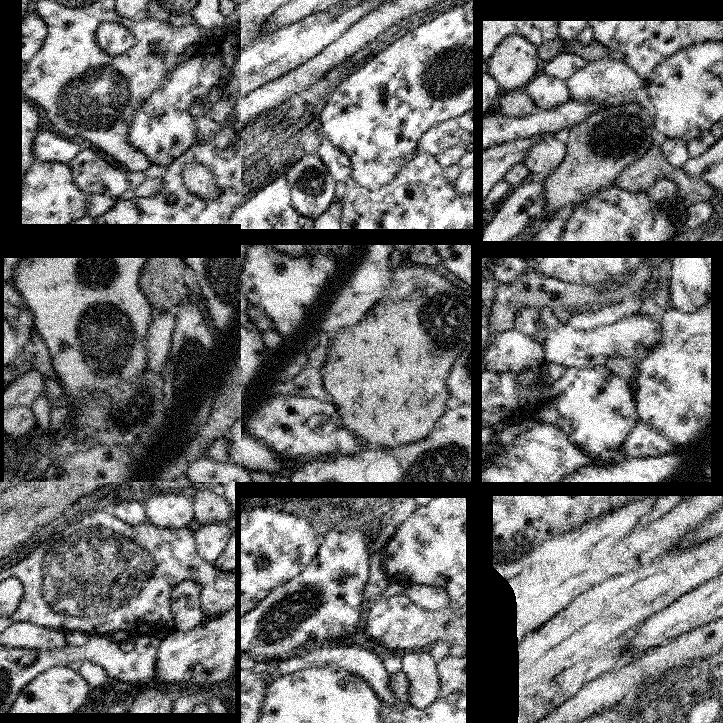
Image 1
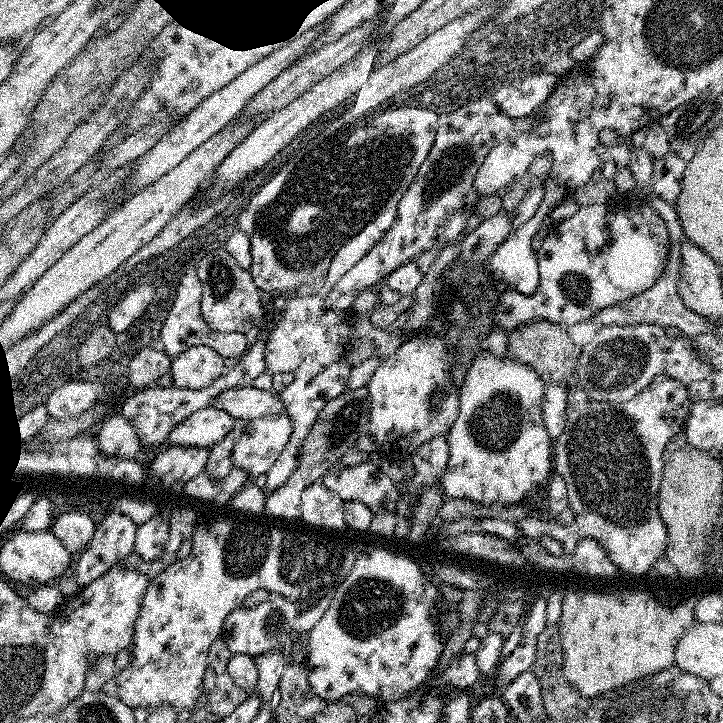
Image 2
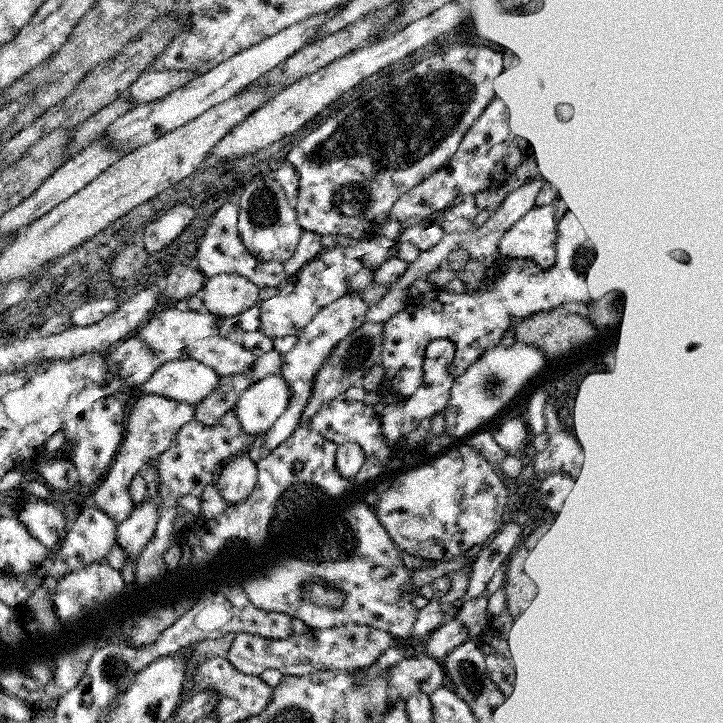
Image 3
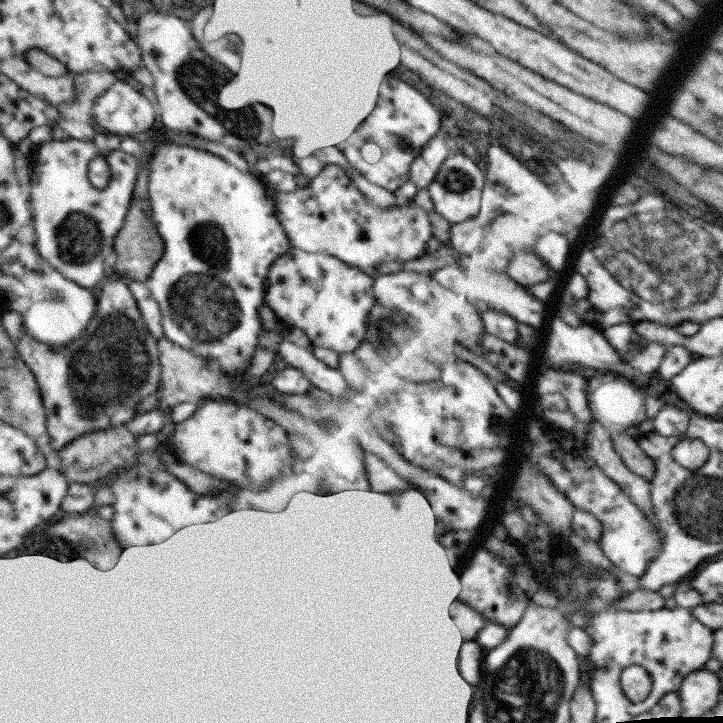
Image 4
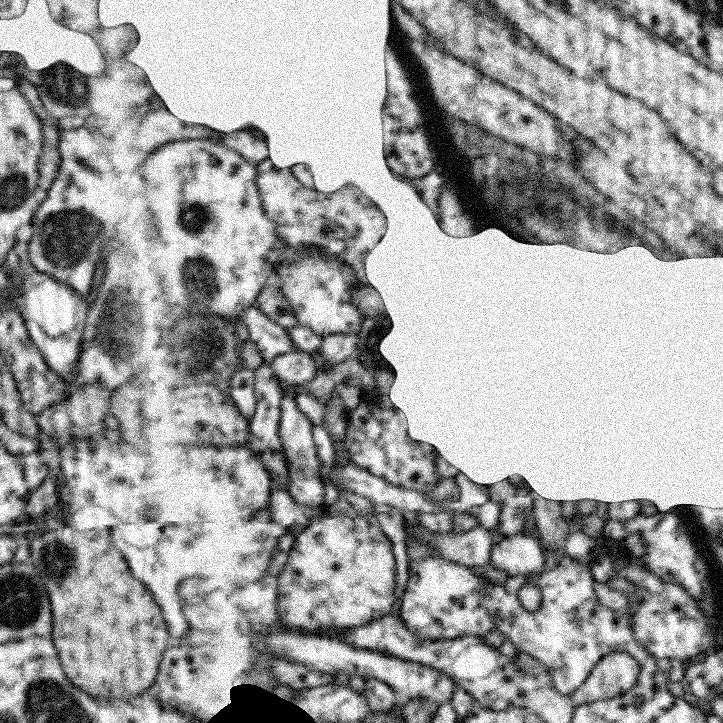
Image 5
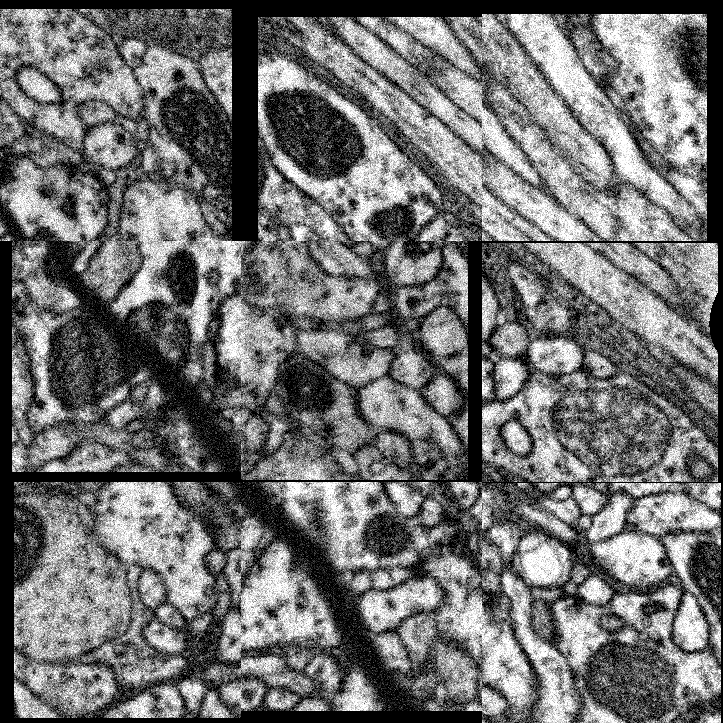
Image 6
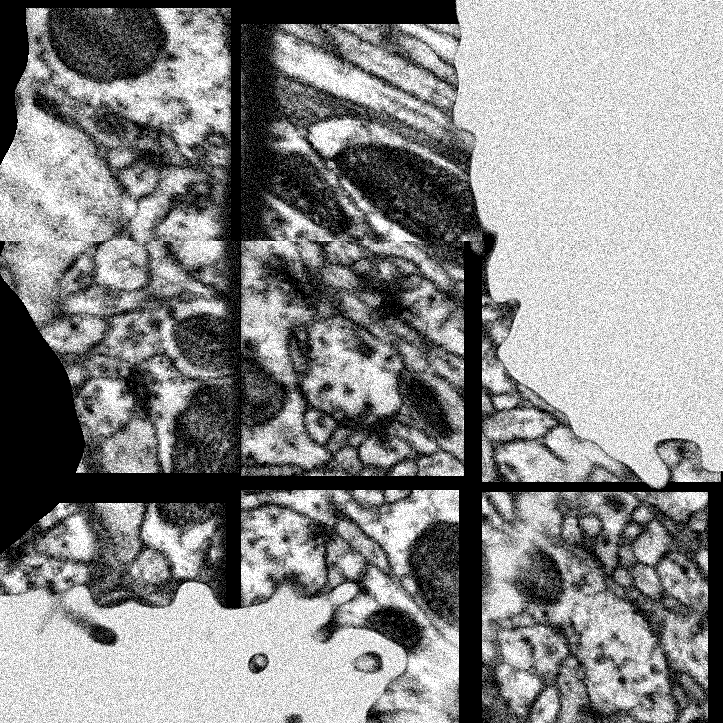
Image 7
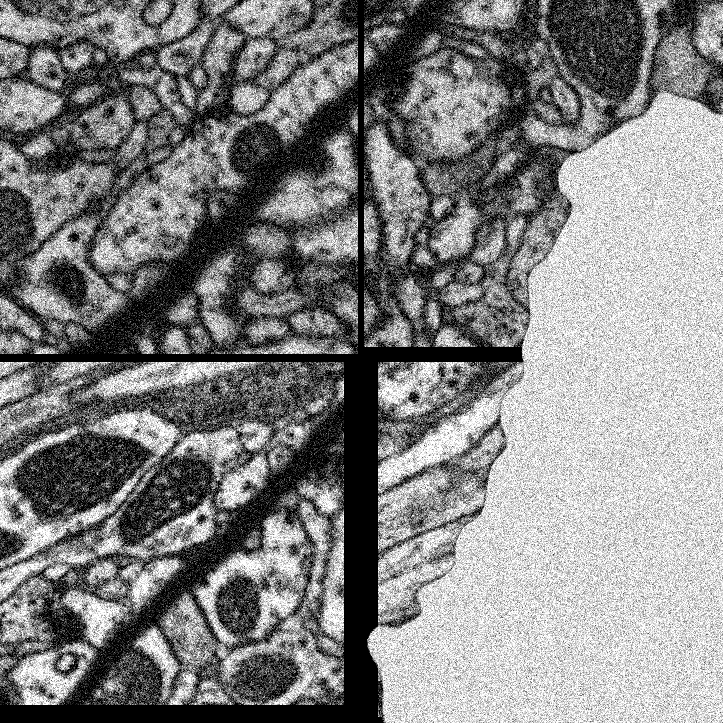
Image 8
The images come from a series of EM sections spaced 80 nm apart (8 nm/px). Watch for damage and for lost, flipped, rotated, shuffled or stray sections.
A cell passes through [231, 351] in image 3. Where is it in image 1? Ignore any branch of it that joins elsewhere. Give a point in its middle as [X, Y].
[603, 81]

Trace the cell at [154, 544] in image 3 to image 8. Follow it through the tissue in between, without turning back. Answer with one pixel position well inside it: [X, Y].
[177, 58]

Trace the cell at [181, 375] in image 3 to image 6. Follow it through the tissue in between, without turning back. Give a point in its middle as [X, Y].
[410, 368]

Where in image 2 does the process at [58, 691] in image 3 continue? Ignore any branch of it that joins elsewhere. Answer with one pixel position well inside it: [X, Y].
[161, 721]

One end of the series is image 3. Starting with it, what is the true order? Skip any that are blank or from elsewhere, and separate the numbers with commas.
3, 2, 7, 8, 6, 4, 1, 5

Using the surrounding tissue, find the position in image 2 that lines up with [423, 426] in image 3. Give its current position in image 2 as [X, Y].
[432, 486]

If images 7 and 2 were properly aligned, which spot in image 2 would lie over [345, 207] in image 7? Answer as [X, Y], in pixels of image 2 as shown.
[412, 197]

